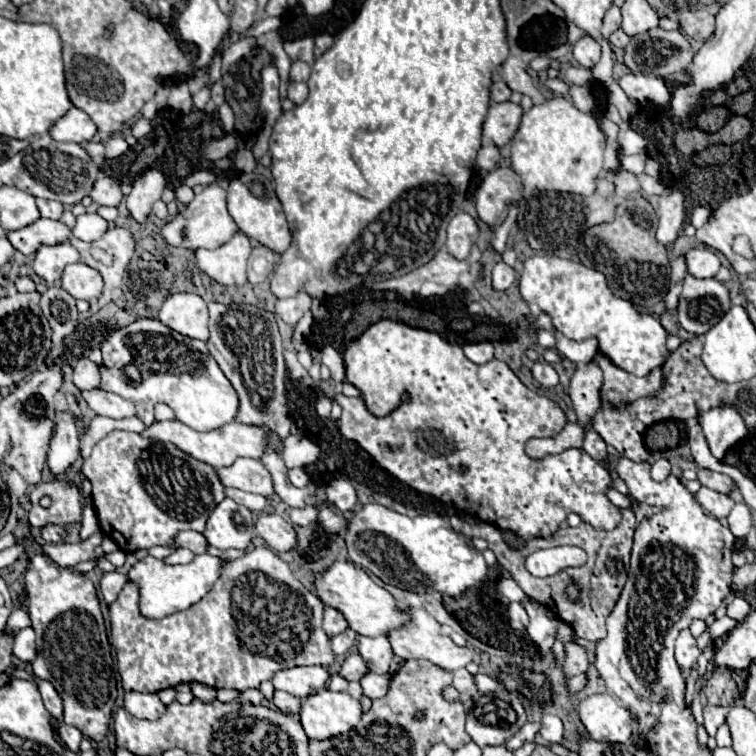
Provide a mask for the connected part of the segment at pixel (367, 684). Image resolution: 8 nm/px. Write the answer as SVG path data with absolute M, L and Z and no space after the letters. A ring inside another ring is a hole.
M366 673L366 677L362 677L360 685L362 685L362 691L364 691L366 697L378 699L378 697L384 697L384 695L388 693L388 687L390 687L390 675Z

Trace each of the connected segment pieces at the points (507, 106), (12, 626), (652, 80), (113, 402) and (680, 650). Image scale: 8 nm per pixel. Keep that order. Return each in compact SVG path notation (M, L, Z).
M512 101L492 103L482 127L484 135L490 137L496 143L496 147L508 145L520 127L520 117L522 117L522 107L518 103Z
M14 608L7 621L6 629L8 629L8 631L18 633L22 627L28 626L31 626L31 620L28 612L20 608Z
M624 75L620 79L620 87L626 91L630 99L638 99L642 105L654 103L666 107L670 103L670 91L664 83L664 79L658 79L654 75Z
M88 389L88 391L80 391L84 401L88 403L88 407L104 417L112 417L112 419L120 419L120 417L134 417L136 409L130 401L114 395L114 393L106 393L102 389Z
M688 629L680 631L676 639L676 663L682 671L690 671L696 665L696 659L700 655L700 649L696 647L696 639L690 635Z

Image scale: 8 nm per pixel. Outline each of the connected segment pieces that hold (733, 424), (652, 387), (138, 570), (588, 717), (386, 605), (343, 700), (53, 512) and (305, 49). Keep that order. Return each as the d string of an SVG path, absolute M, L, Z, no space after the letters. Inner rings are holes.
M716 407L706 411L700 417L700 425L716 459L722 459L726 451L748 433L742 417L734 407Z
M600 351L592 359L602 371L604 371L604 383L602 383L602 401L608 403L610 407L620 407L628 405L640 397L648 397L658 393L662 389L662 365L654 369L654 373L648 373L646 377L636 377L620 367L616 367L606 355Z
M208 553L196 555L194 561L190 561L186 565L166 565L162 559L146 555L128 571L126 577L130 583L138 585L140 613L150 619L162 619L166 615L184 611L190 605L198 603L210 591L212 583L218 579L222 565L224 565L224 559L208 555Z
M590 695L580 701L578 713L588 735L596 741L626 743L632 735L632 715L614 695Z
M336 561L332 563L316 581L316 595L326 607L338 609L344 619L348 621L348 627L354 629L360 635L384 635L390 629L400 627L408 621L408 613L402 611L396 603L396 599L382 587L378 587L360 567L356 567L352 561Z
M320 691L302 701L300 721L310 739L324 741L342 733L348 733L358 725L362 707L348 693Z
M50 481L40 483L30 493L30 513L28 519L34 527L44 527L48 523L64 525L64 523L78 523L82 517L82 495L80 489L74 485L68 485L64 481ZM48 497L52 503L50 507L42 507L40 499Z
M302 37L302 39L294 39L294 41L286 41L284 49L292 61L304 59L310 65L314 63L314 37Z

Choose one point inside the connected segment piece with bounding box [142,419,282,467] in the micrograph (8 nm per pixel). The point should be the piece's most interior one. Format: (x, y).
(219, 447)

